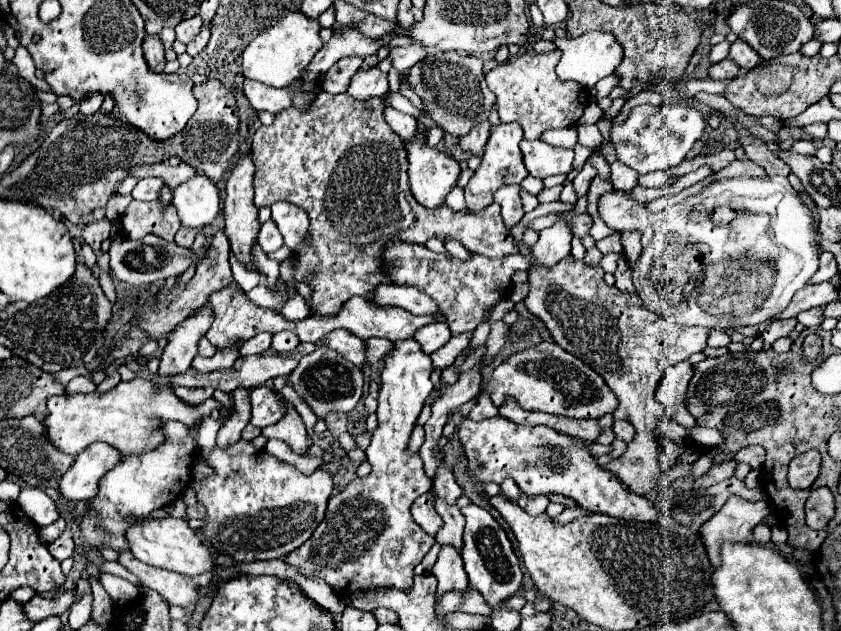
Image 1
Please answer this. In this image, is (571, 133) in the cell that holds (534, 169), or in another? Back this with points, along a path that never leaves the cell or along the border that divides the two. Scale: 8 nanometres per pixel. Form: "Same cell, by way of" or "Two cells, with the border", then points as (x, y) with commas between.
Two cells, with the border (540, 139), (543, 139), (546, 143), (552, 144), (556, 147), (574, 150)

